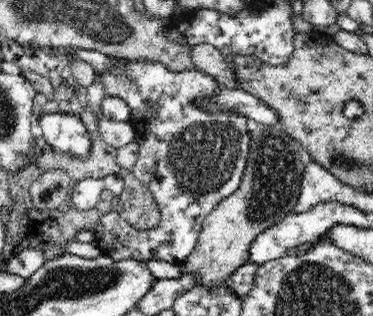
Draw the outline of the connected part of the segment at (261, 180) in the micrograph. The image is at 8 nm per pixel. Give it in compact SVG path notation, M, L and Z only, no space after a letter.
M250 120L248 126L250 153L239 188L230 197L221 199L217 207L205 217L194 251L187 260L179 264L181 272L194 274L196 285L206 286L208 290L224 282L238 267L250 260L250 245L262 232L288 215L291 207L297 204L301 192L302 173L306 167L304 147L292 139L280 125L266 126Z

